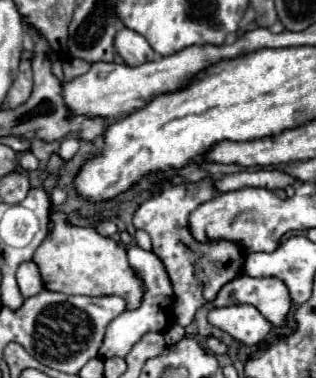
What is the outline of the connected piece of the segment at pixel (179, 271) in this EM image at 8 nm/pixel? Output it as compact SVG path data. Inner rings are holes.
M204 177L198 183L186 183L178 187L166 187L158 195L146 199L132 217L132 225L142 229L152 239L152 251L162 259L166 265L170 279L174 283L174 319L178 325L188 327L194 319L194 311L202 307L206 301L212 301L222 285L232 281L242 273L244 253L238 245L230 245L228 241L214 241L214 243L198 243L188 231L188 215L210 197L216 197L218 191L214 189L214 179Z

